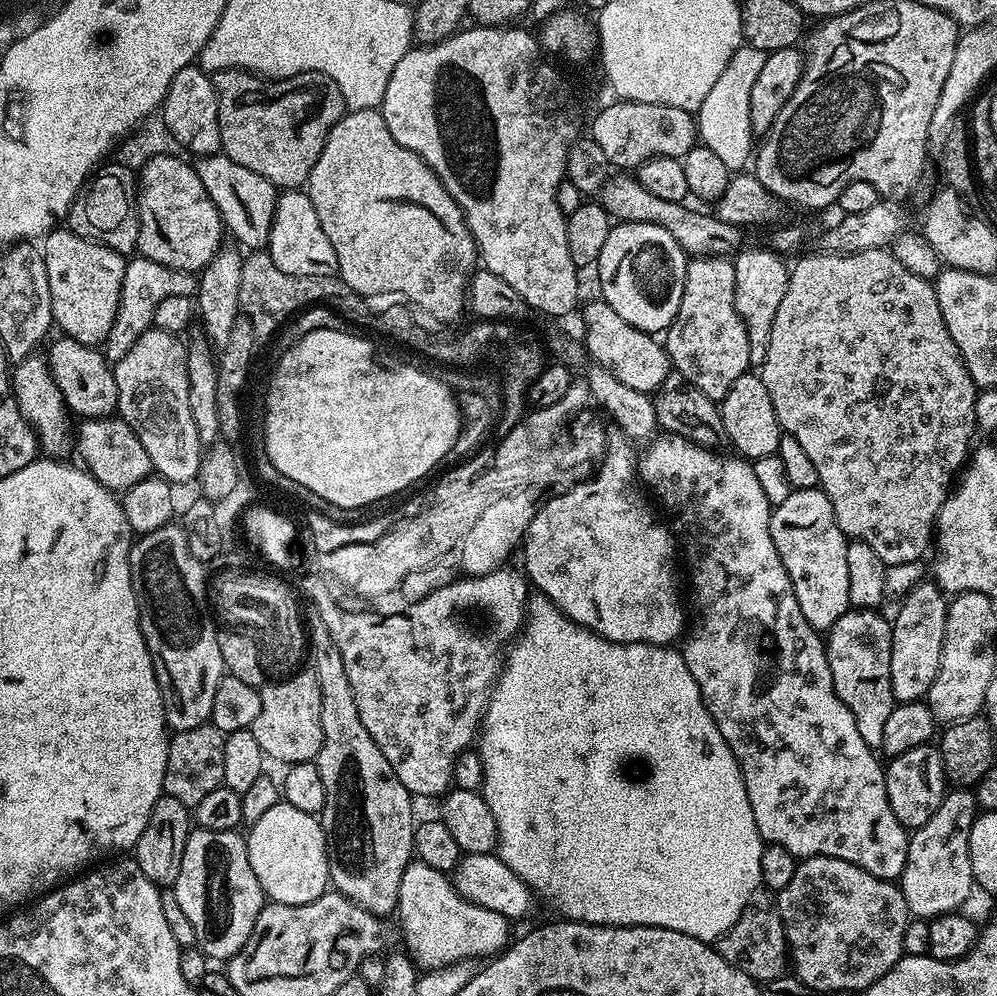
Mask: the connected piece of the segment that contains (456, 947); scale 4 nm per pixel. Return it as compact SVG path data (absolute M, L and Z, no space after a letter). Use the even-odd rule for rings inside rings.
M413 859L402 874L402 886L398 890L398 917L400 928L404 931L404 940L408 943L410 953L417 969L427 970L441 968L446 964L458 963L460 960L492 958L509 943L508 928L510 922L502 914L494 914L494 910L486 910L456 893L456 885L445 873L432 869L426 862Z

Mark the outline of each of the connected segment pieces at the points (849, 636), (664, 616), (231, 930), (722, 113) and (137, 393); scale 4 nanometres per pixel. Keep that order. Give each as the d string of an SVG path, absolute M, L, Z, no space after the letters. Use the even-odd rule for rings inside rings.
M850 610L834 622L834 626L826 633L826 651L830 662L830 674L834 678L834 690L838 698L854 714L854 722L858 726L858 734L862 734L862 742L873 750L882 749L882 730L890 719L890 710L897 705L894 690L890 686L890 654L892 653L892 626L889 617L879 616L876 610Z
M627 443L614 444L605 451L591 478L561 491L561 496L547 497L537 507L522 541L522 572L531 587L562 615L610 642L672 646L686 632L686 604L680 601L680 584L676 581L678 544L674 536L672 541L667 526L656 517L657 509L648 505L649 497L637 483L637 457L632 457Z
M196 828L189 831L186 850L182 850L182 870L178 870L174 891L178 906L182 906L186 918L190 918L190 926L194 926L196 944L212 962L227 962L231 956L238 954L238 950L242 950L242 946L246 946L254 930L254 922L258 922L258 914L266 903L262 886L258 878L254 878L254 870L250 870L247 839L236 830L227 832Z
M744 44L726 62L726 70L714 82L710 94L706 94L706 102L695 113L696 131L699 143L705 144L714 155L730 170L744 170L749 167L754 156L754 137L750 122L750 93L754 90L754 82L766 63L767 52L758 50L754 46Z
M155 326L147 328L126 350L124 357L115 361L118 382L118 415L134 430L138 442L150 454L155 475L163 476L169 484L179 486L197 479L202 445L198 426L190 415L190 382L186 374L188 349L179 335L163 332Z

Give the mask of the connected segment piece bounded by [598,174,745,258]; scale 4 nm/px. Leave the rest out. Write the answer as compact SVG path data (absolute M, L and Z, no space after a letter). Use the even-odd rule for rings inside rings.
M616 174L604 184L598 193L599 203L603 204L609 216L617 221L623 222L646 222L647 224L657 224L662 226L662 230L670 230L682 246L682 250L689 257L698 256L727 256L741 251L745 243L744 236L737 225L730 222L722 222L711 211L695 212L692 208L687 208L687 203L679 200L667 200L662 198L659 193L646 190L646 186L638 183L635 175Z

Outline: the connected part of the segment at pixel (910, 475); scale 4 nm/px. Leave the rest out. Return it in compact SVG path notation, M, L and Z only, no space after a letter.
M888 248L843 254L824 252L819 255L804 256L796 265L791 265L786 294L782 294L778 314L774 314L774 326L770 326L770 346L766 350L763 364L759 365L758 375L766 390L770 390L770 402L774 402L774 414L781 429L793 436L798 446L806 450L810 462L814 462L820 479L818 487L829 496L841 531L853 541L870 546L887 566L912 564L923 558L927 548L929 551L934 540L936 516L950 495L954 477L969 459L968 443L972 440L972 432L977 431L978 389L966 370L958 346L954 346L954 338L950 338L950 330L946 330L946 322L942 322L942 310L938 310L938 294L931 279L910 274L910 270L906 270L906 266L902 266L902 262L898 262L898 258Z

